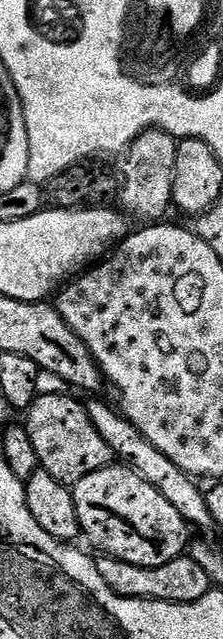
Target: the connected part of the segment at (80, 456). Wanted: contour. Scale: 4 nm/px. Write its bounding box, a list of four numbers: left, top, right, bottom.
[24,393,115,488]

